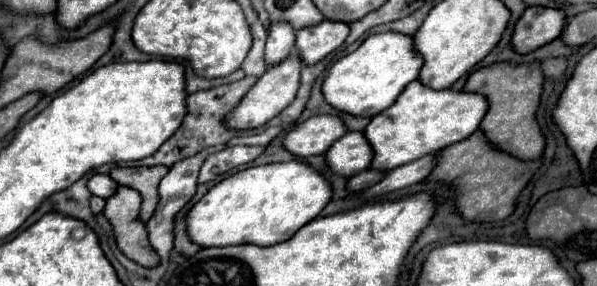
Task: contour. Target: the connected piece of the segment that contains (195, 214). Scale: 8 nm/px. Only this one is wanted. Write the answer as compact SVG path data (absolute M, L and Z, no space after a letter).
M301 160L253 166L215 184L189 212L187 230L191 240L203 248L229 244L279 244L317 218L331 202L331 196L331 182Z

